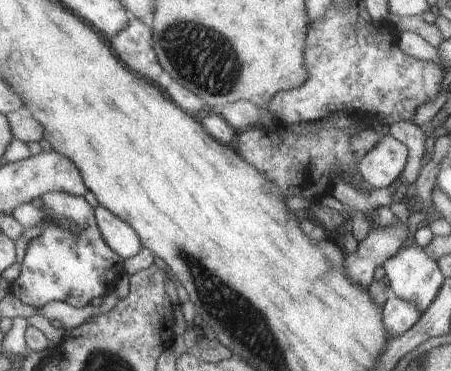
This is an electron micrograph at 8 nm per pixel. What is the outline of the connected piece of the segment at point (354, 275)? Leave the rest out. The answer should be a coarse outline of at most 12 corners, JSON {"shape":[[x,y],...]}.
{"shape":[[401,221],[371,225],[347,255],[355,285],[369,287],[375,269],[409,239]]}

